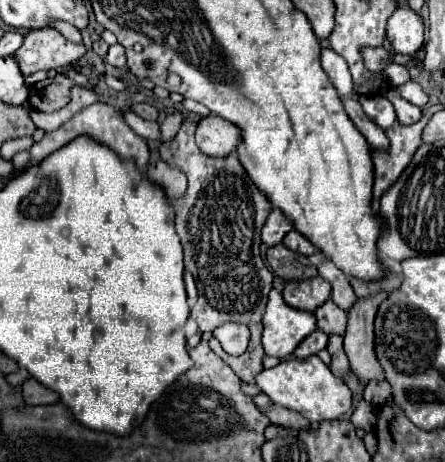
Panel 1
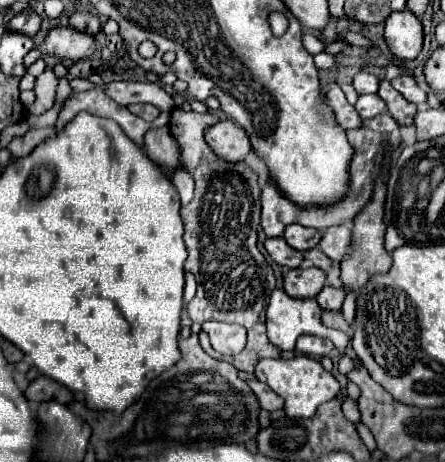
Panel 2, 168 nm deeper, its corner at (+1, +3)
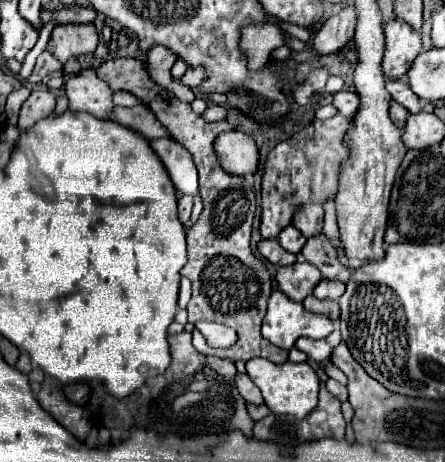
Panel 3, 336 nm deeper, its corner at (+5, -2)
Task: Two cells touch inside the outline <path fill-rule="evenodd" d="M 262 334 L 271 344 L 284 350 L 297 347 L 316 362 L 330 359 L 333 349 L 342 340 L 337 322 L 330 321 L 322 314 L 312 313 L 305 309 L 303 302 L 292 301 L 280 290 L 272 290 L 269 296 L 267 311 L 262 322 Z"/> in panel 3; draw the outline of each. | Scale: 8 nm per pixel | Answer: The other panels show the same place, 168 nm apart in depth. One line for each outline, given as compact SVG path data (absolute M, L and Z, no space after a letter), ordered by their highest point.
M277 290L271 293L262 322L262 334L271 344L291 350L301 337L324 339L338 323L327 316L305 309L303 302L292 301Z
M339 327L335 328L324 339L309 339L307 337L301 337L297 342L295 342L294 347L306 353L316 362L325 362L330 359L333 349L336 348L337 344L342 340L342 335Z

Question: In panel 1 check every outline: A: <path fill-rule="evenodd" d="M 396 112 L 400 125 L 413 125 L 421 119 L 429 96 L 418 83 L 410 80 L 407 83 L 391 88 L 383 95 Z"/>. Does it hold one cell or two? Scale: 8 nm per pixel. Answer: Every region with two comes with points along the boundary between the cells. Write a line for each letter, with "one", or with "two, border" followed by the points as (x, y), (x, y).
A: two, border (395, 88), (404, 98), (423, 109)

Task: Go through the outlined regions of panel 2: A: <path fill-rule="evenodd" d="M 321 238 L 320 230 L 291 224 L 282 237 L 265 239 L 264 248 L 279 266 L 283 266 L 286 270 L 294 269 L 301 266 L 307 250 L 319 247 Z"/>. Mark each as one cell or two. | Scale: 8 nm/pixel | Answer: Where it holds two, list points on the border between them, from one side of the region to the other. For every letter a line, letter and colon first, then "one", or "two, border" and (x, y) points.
A: two, border (282, 236), (292, 247), (303, 253)

